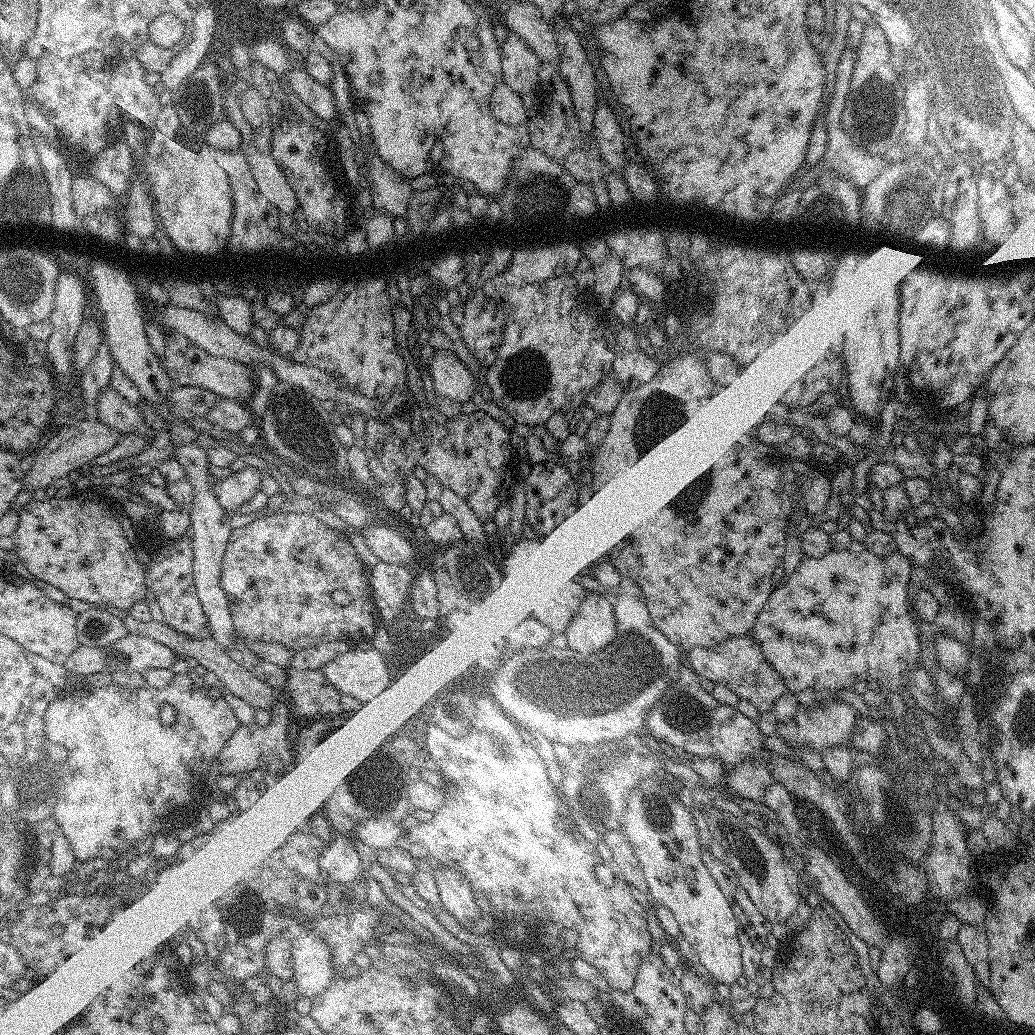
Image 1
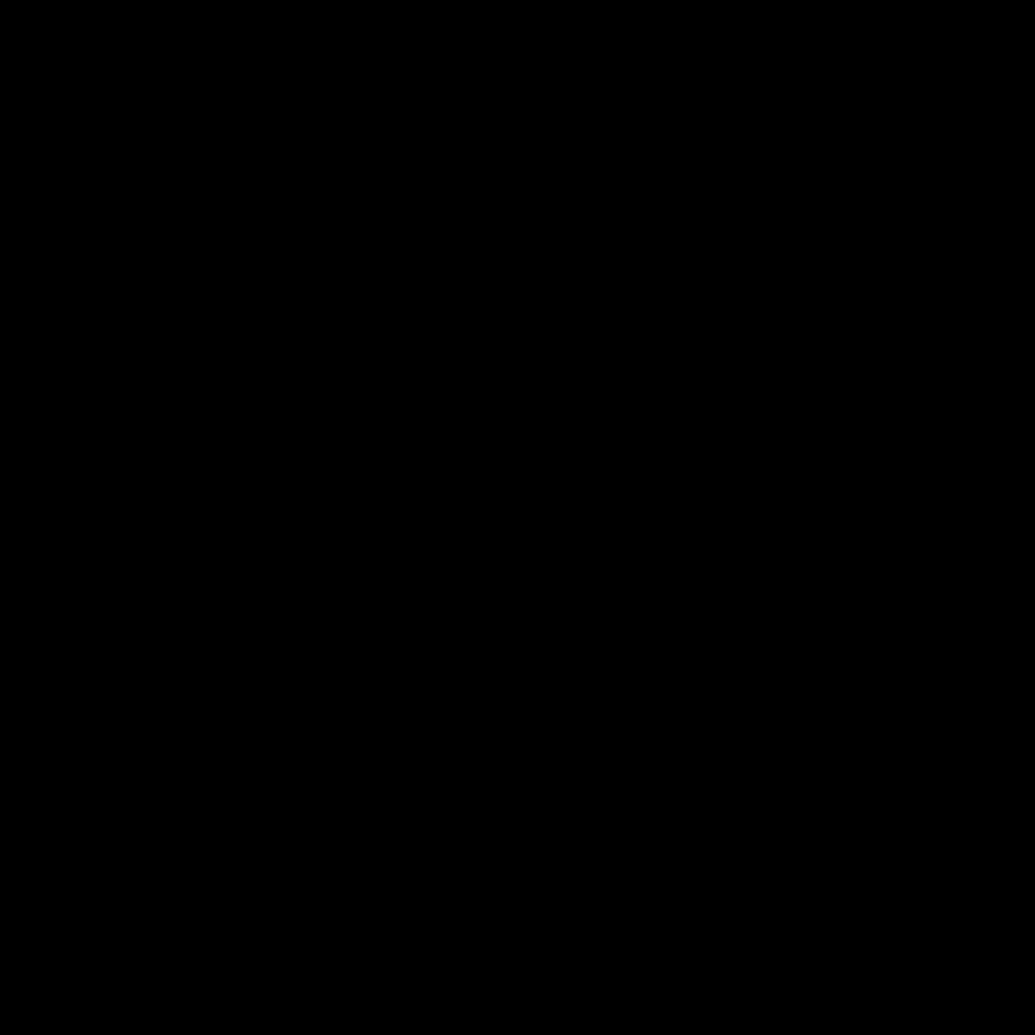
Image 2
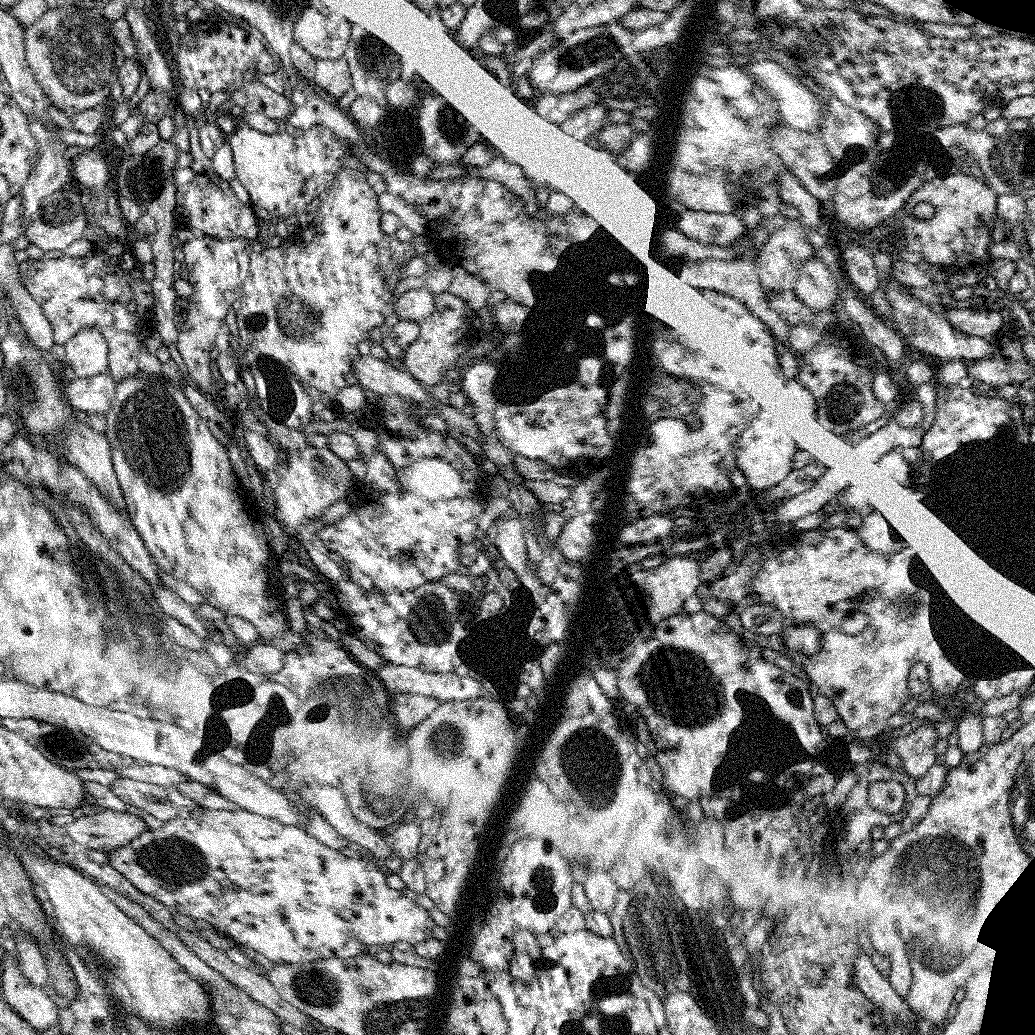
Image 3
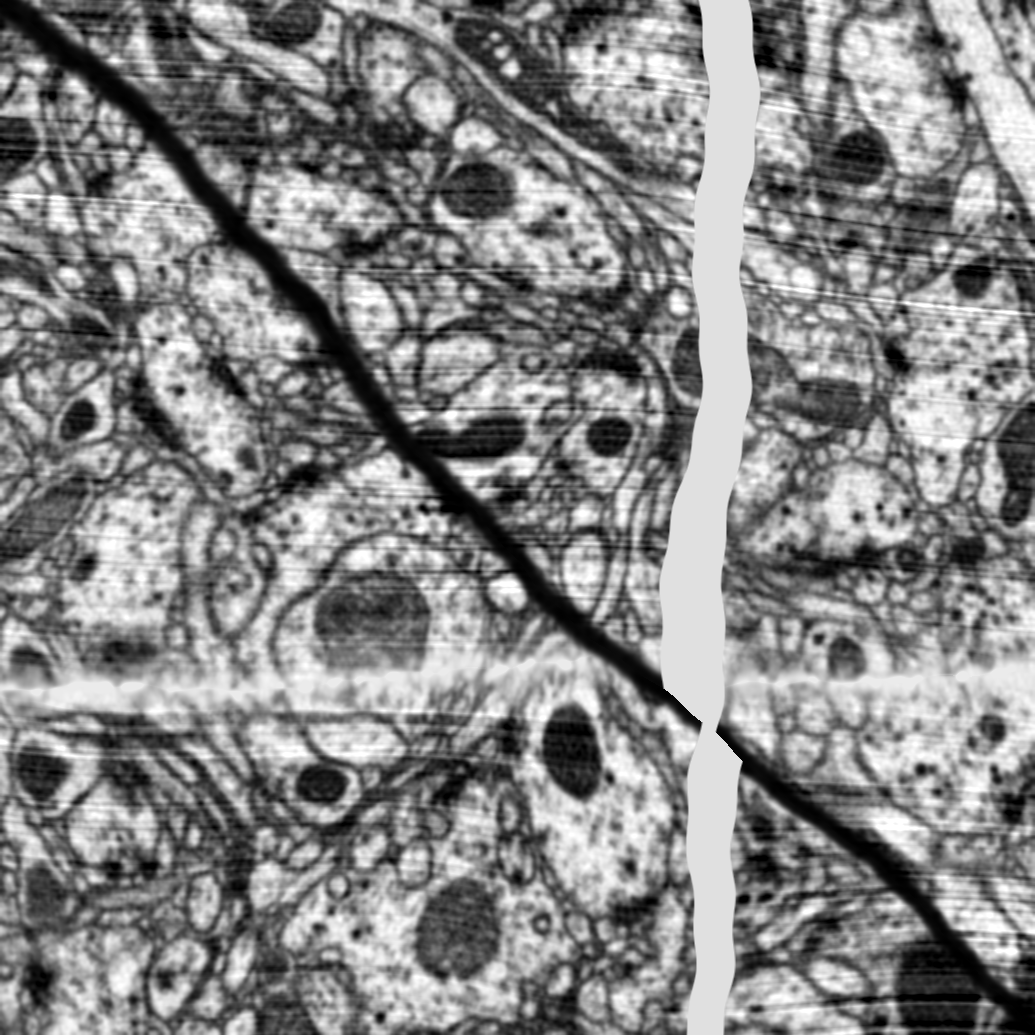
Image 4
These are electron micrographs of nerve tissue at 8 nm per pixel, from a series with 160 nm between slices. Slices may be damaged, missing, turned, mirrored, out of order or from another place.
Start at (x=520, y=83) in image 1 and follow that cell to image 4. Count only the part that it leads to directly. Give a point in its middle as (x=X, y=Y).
(x=471, y=136)

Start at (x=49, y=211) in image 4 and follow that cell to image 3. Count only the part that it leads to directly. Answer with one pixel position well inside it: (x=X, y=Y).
(x=335, y=77)

